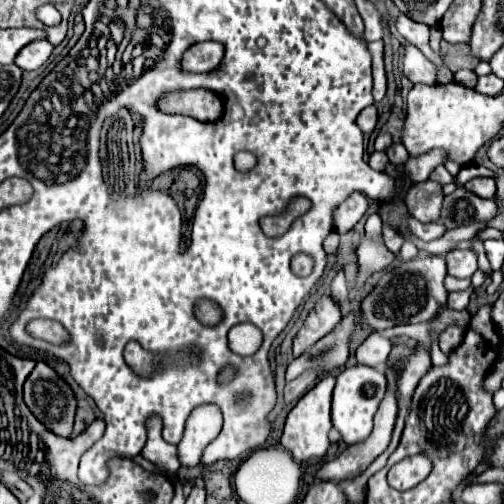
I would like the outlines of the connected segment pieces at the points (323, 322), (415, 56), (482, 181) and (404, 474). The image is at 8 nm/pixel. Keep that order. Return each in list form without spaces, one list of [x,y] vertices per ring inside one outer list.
[[[321,296],[317,306],[309,312],[305,324],[297,332],[293,340],[293,356],[301,356],[305,350],[309,350],[317,340],[327,336],[341,320],[341,310],[335,304],[331,296]]]
[[[413,44],[405,46],[403,72],[411,82],[423,82],[423,84],[429,84],[429,86],[437,86],[439,84],[437,82],[437,68]]]
[[[473,178],[465,184],[469,192],[481,196],[481,198],[493,198],[495,196],[495,180],[493,178]]]
[[[425,454],[407,456],[389,470],[387,482],[395,490],[409,490],[409,488],[417,486],[421,480],[425,480],[429,476],[431,468],[433,468],[433,464]]]

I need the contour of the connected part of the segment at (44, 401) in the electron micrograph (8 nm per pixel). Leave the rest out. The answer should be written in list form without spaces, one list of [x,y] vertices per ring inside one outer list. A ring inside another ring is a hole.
[[[43,360],[25,382],[25,404],[55,434],[71,436],[77,400],[69,384]]]

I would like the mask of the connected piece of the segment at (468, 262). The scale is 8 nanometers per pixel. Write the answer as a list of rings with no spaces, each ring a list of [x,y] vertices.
[[[451,250],[445,260],[447,274],[453,278],[471,278],[477,270],[477,256],[471,250]]]

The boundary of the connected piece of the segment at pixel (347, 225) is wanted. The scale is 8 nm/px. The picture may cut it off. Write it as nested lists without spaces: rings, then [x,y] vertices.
[[[355,192],[349,196],[349,200],[345,200],[337,212],[334,212],[335,231],[342,235],[353,229],[356,223],[362,218],[369,208],[369,200],[367,196]]]

